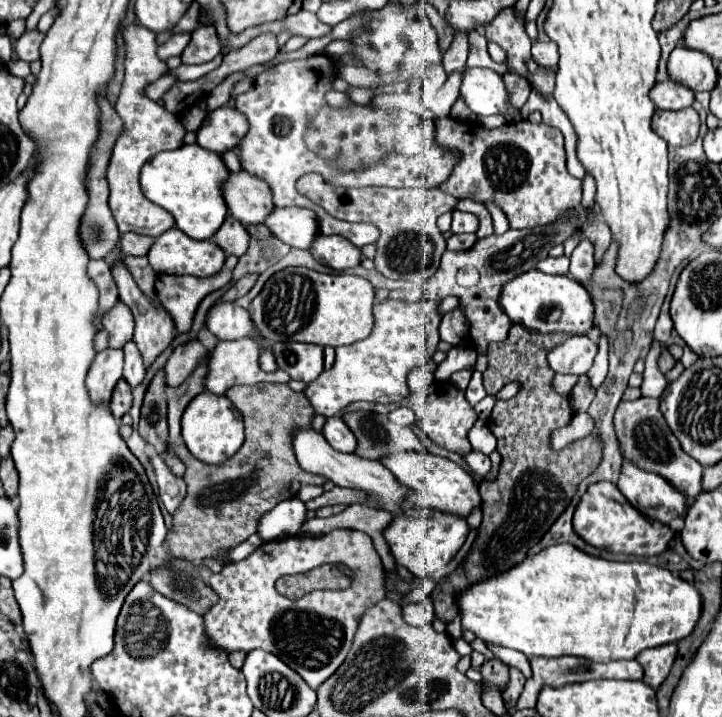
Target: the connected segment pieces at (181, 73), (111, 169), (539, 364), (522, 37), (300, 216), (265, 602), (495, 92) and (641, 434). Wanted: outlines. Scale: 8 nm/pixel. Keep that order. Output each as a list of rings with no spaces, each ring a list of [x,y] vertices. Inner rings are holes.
[[[218,55],[218,57],[214,57],[212,61],[202,63],[202,65],[180,65],[178,69],[168,71],[168,73],[176,75],[178,81],[192,81],[192,79],[198,79],[198,77],[202,77],[202,75],[214,71],[220,63],[222,63],[222,55]]]
[[[130,25],[124,29],[126,41],[126,79],[122,85],[122,93],[116,103],[116,111],[124,121],[124,133],[120,133],[114,153],[110,157],[110,165],[106,171],[106,179],[110,183],[110,209],[118,223],[120,233],[138,233],[160,237],[168,227],[174,227],[174,217],[162,209],[160,205],[148,201],[140,189],[138,173],[142,165],[156,153],[166,149],[176,149],[184,145],[186,129],[174,113],[168,113],[160,103],[146,97],[144,89],[166,73],[166,63],[156,57],[156,35],[144,29],[142,25]]]
[[[512,325],[504,341],[488,345],[488,369],[484,371],[486,393],[498,393],[508,381],[520,381],[522,393],[512,401],[498,401],[488,419],[488,427],[498,439],[502,465],[496,481],[482,481],[480,485],[484,519],[470,553],[454,573],[436,583],[430,595],[434,617],[444,623],[450,623],[458,615],[456,609],[452,609],[452,593],[464,589],[464,585],[470,585],[472,581],[498,575],[518,565],[528,549],[548,531],[548,525],[552,525],[552,521],[566,509],[580,481],[600,463],[600,441],[596,437],[580,439],[560,453],[550,449],[550,433],[568,425],[572,411],[568,399],[558,395],[550,385],[554,371],[550,369],[546,355],[566,339],[568,335],[564,333],[542,335],[522,325]]]
[[[506,9],[504,13],[500,13],[500,17],[496,17],[496,21],[492,21],[492,25],[488,25],[486,39],[498,43],[508,53],[504,65],[508,67],[510,73],[528,79],[530,71],[526,63],[532,59],[530,57],[532,43],[524,31],[522,17],[514,17],[514,11]]]
[[[288,207],[274,209],[266,221],[268,229],[284,243],[296,249],[310,249],[318,235],[318,221],[310,209]]]
[[[334,529],[322,537],[288,537],[278,541],[262,543],[254,555],[224,565],[220,573],[210,577],[210,587],[218,593],[218,603],[206,611],[204,615],[204,633],[208,645],[218,651],[248,651],[248,649],[264,649],[280,657],[288,667],[292,667],[312,689],[318,689],[346,659],[346,653],[352,645],[354,633],[360,625],[362,615],[386,597],[384,589],[384,571],[380,555],[374,549],[372,539],[358,529]],[[324,563],[344,563],[354,569],[354,583],[344,591],[312,591],[298,601],[286,599],[276,593],[274,583],[284,575],[306,573]]]
[[[464,67],[460,97],[468,109],[476,115],[506,115],[506,121],[518,121],[520,113],[508,109],[506,89],[502,77],[492,69],[482,67]]]
[[[640,397],[636,401],[620,401],[614,413],[614,431],[624,459],[632,461],[644,471],[662,475],[690,499],[694,499],[702,491],[702,467],[696,459],[682,451],[678,439],[674,437],[674,433],[670,433],[670,427],[666,427],[666,419],[660,413],[660,399]]]

